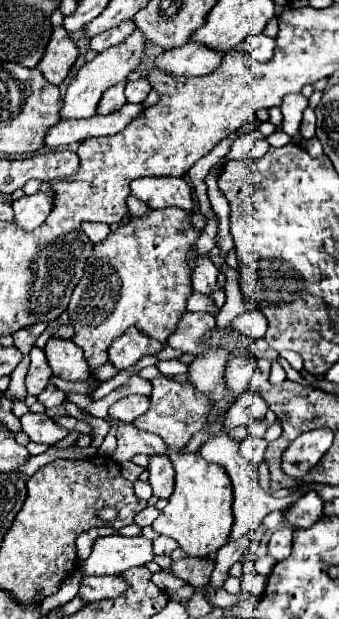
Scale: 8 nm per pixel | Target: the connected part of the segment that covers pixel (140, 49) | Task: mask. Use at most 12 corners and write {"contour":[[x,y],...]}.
{"contour":[[144,37],[102,51],[70,81],[60,119],[86,119],[110,85],[126,81]]}

